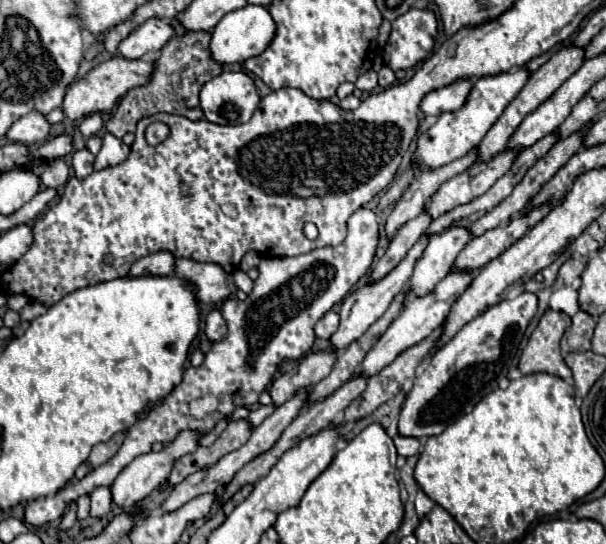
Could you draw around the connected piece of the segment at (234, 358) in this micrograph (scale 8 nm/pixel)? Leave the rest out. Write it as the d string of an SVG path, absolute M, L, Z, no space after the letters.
M359 208L349 218L347 226L347 238L339 246L315 248L313 252L293 258L263 258L253 292L245 300L233 296L223 302L221 314L227 322L227 336L219 342L209 342L205 364L187 368L183 372L181 384L177 384L173 392L161 400L159 406L153 406L143 418L137 420L137 424L133 424L133 428L127 430L127 440L109 462L87 474L75 486L63 488L55 496L25 504L25 522L29 522L31 526L43 526L59 520L65 504L77 500L81 494L91 494L97 486L113 484L121 468L129 466L137 456L149 454L155 442L171 444L183 430L193 430L197 434L211 432L215 424L209 424L209 420L193 420L189 414L189 402L195 398L213 394L219 400L217 418L233 414L233 410L239 406L257 406L259 396L273 382L277 366L283 360L303 358L311 350L315 340L313 326L317 324L317 320L321 320L335 304L343 302L353 284L369 270L379 240L375 212L369 208Z

